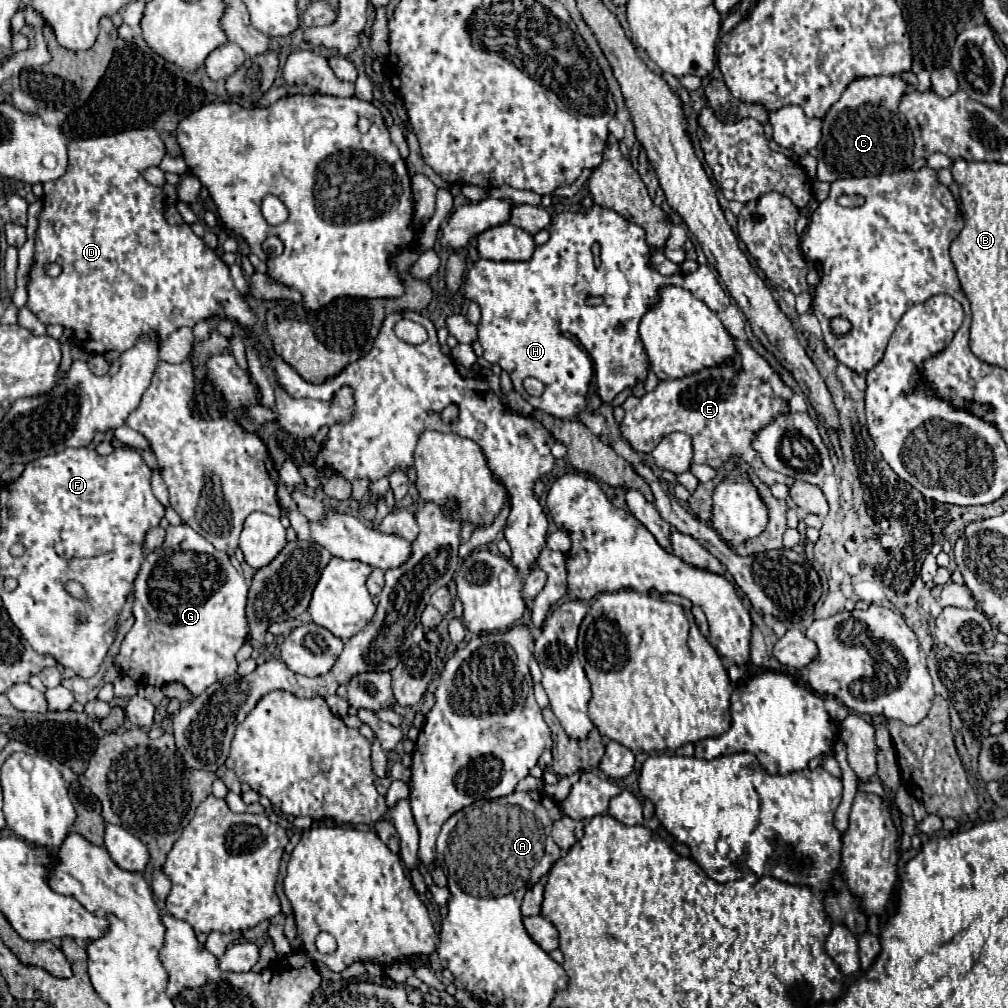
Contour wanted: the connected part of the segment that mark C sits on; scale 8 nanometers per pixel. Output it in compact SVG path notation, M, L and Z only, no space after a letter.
M876 76L876 78L856 78L848 84L840 100L828 110L824 116L822 140L818 144L818 172L816 178L822 182L834 182L840 178L852 176L874 176L874 174L890 174L906 170L912 156L912 132L904 114L900 114L900 94L906 92L906 82L900 76Z

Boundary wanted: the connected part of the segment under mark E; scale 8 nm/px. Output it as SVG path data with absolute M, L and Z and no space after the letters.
M734 338L734 346L734 356L720 366L704 368L696 374L688 374L688 378L660 380L654 392L646 392L640 398L628 396L622 404L626 410L626 416L620 424L622 438L626 438L636 452L648 454L664 436L672 432L684 432L694 444L694 464L720 468L732 456L740 456L766 486L772 486L778 482L778 474L764 466L752 448L752 436L778 414L788 412L792 390L750 346L750 342Z

